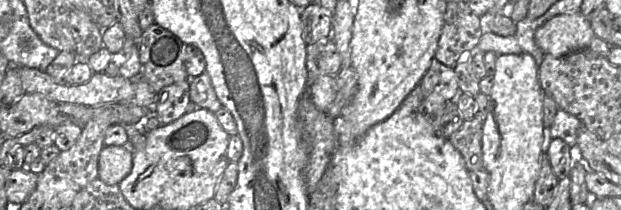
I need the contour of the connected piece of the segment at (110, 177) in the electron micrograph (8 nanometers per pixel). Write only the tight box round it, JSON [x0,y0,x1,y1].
[98,146,132,185]

